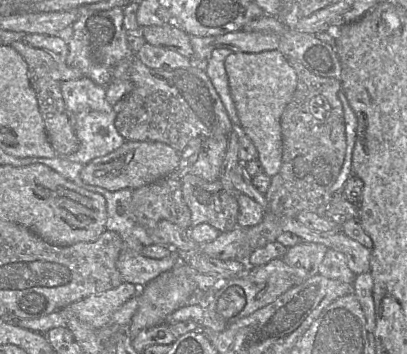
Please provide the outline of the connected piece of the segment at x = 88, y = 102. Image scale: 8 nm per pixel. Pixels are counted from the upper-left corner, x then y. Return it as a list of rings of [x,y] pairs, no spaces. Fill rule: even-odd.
[[[82,77],[78,80],[62,82],[61,91],[70,115],[75,115],[82,111],[90,111],[86,116],[83,116],[78,123],[74,122],[74,131],[79,140],[79,149],[75,153],[63,157],[71,162],[86,165],[96,158],[112,153],[126,142],[115,128],[114,121],[117,112],[115,112],[114,108],[106,99],[105,86],[100,86],[87,77]],[[101,129],[107,131],[106,135],[103,136],[100,133]]]

